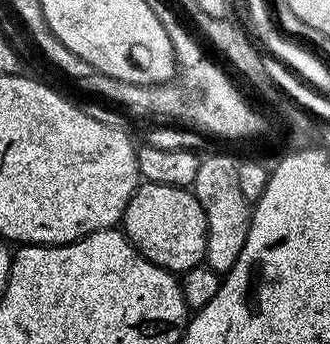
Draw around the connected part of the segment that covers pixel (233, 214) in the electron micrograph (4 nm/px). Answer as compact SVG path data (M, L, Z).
M217 153L214 157L201 157L199 175L195 175L195 183L191 192L199 199L203 211L207 215L207 251L204 264L210 265L215 272L222 275L235 267L235 259L239 259L239 251L243 251L243 243L247 243L247 231L251 216L250 202L245 201L239 188L238 162Z

